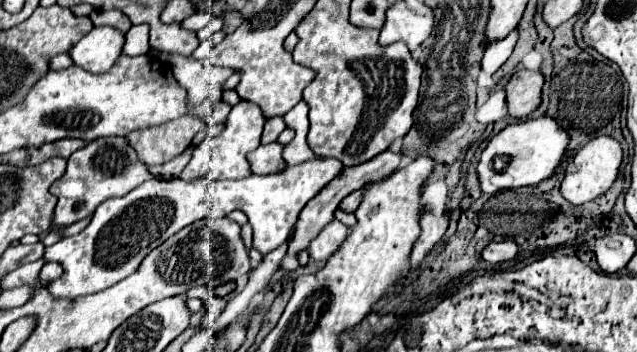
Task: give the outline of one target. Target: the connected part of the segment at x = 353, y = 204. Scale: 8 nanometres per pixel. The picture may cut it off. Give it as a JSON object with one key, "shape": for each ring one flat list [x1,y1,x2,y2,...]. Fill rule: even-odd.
{"shape":[[363,189,353,191,351,195,347,195,347,197,341,201,341,205,339,205,339,207,341,207,343,211,347,211,347,213,353,213,353,211,359,207,361,199,363,199]]}

